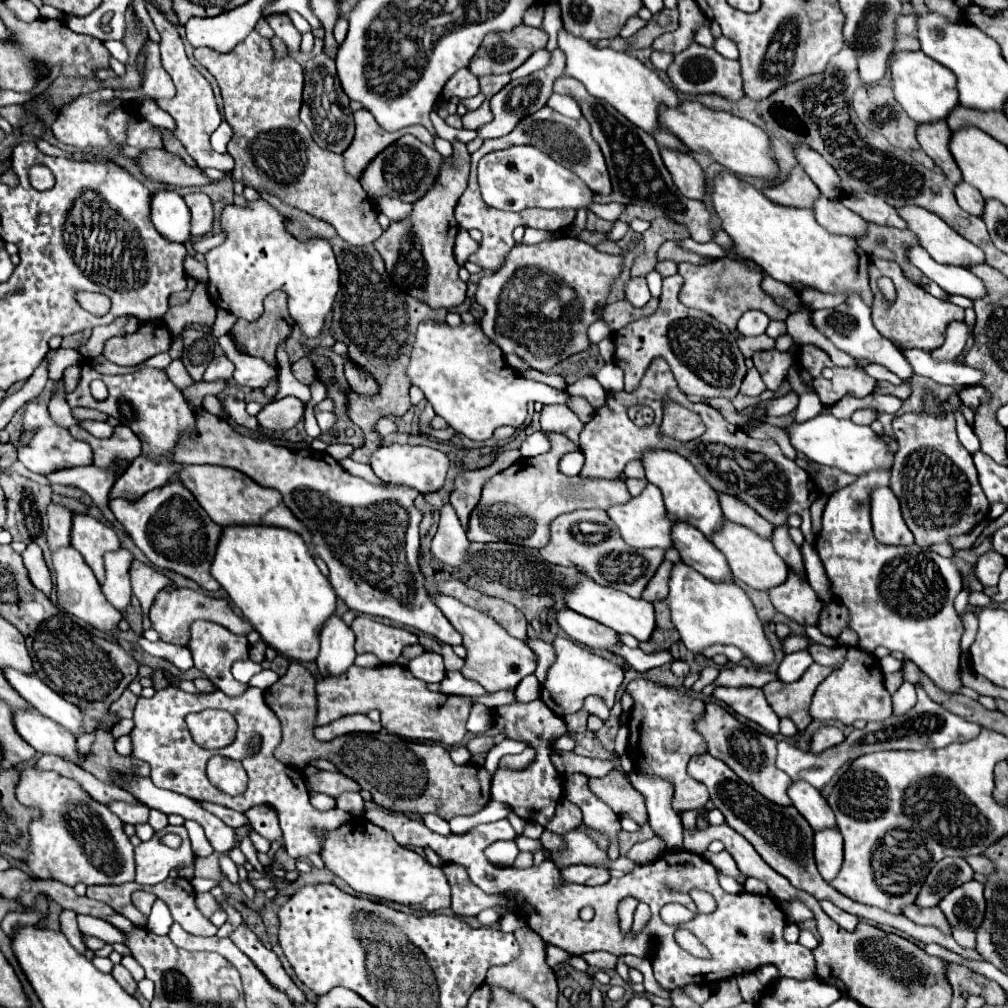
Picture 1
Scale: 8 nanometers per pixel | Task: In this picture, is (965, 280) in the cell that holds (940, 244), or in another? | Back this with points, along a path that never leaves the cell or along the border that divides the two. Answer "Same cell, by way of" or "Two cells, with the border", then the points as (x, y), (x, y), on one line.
Two cells, with the border (921, 247), (924, 247), (928, 254), (936, 262), (940, 262), (940, 264), (970, 269)

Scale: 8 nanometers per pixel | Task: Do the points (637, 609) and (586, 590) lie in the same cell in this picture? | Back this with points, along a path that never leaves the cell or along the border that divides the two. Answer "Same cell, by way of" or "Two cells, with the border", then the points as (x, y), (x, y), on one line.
Same cell, by way of (604, 606)

